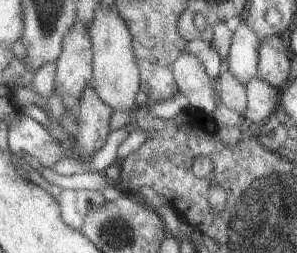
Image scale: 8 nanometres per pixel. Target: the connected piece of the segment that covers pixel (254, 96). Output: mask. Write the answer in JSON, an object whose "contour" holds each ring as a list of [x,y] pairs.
{"contour":[[[254,77],[246,84],[248,103],[243,114],[246,123],[264,123],[278,110],[280,90],[267,84],[265,80]]]}

